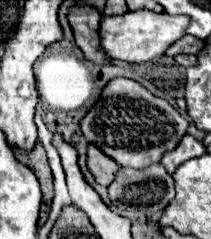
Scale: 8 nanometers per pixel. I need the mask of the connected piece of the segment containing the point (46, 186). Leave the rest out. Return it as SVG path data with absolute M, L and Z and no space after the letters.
M37 142L35 150L29 152L29 168L35 172L39 184L41 184L41 192L43 192L43 204L49 212L49 206L51 206L51 200L53 200L53 174L51 174L51 168L47 164L47 156L45 156L45 150L43 146Z

